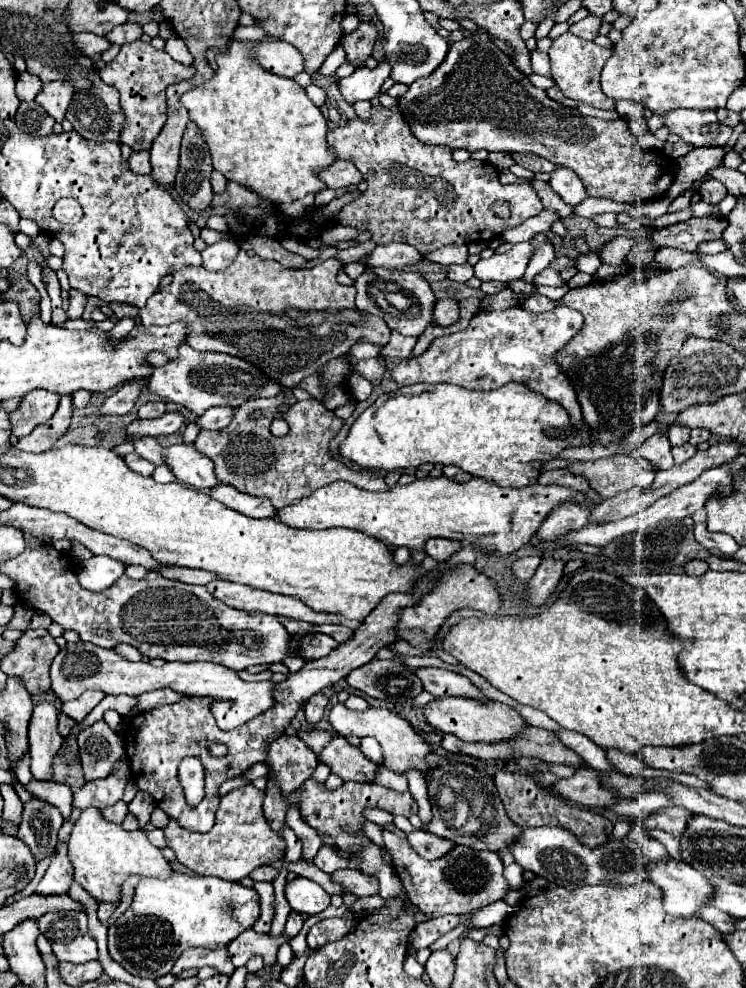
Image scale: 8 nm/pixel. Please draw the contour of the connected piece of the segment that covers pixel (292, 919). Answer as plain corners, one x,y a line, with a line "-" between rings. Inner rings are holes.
292,910
292,912
290,912
290,916
288,916
288,922
286,922
284,934
286,934
288,938
294,938
294,936
302,930
302,924
304,924
304,918

